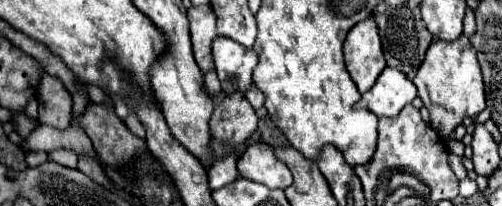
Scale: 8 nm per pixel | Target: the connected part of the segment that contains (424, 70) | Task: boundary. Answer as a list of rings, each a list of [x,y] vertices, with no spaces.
[[[461,34],[453,42],[435,40],[413,78],[413,84],[419,90],[419,98],[423,100],[423,106],[429,110],[429,126],[441,136],[447,138],[451,132],[463,122],[465,116],[475,118],[485,108],[485,86],[481,68],[477,62],[475,48],[471,46],[469,38]]]

